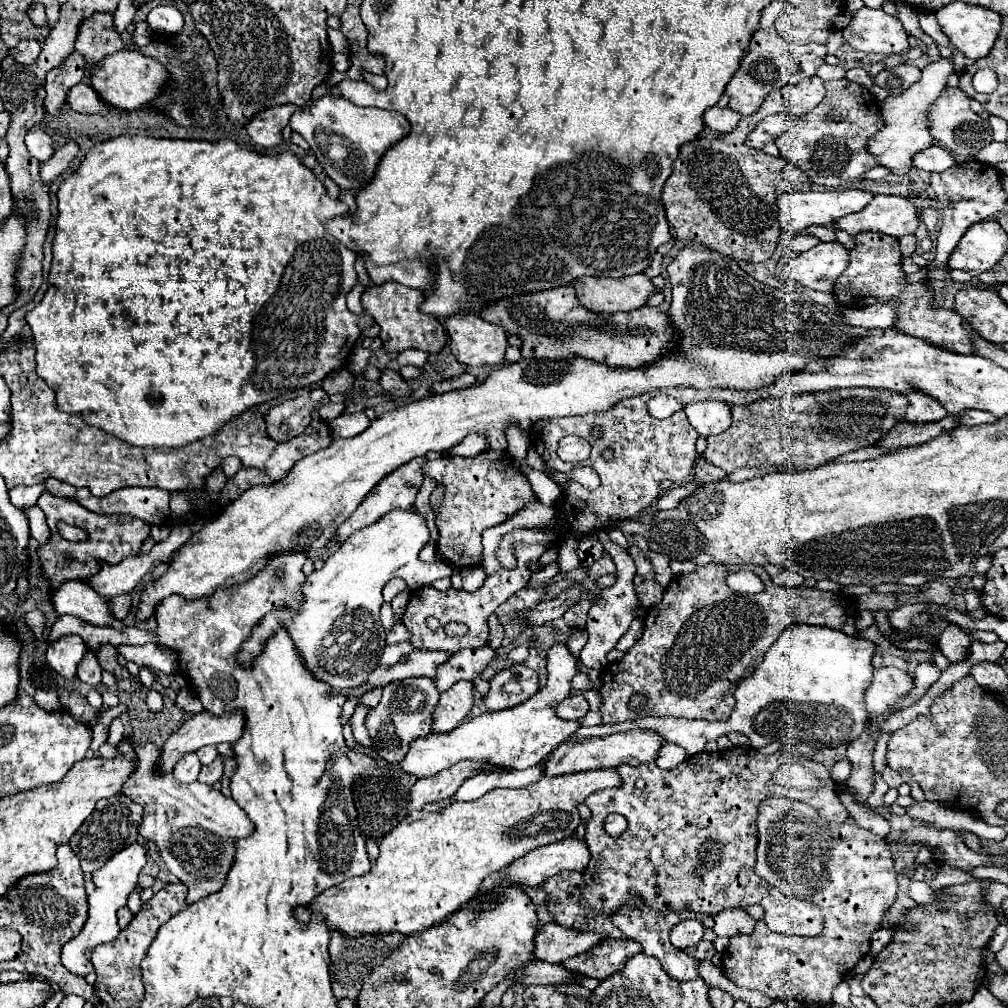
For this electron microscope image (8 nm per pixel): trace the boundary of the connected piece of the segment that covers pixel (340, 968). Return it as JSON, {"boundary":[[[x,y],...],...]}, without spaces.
{"boundary":[[[333,930],[331,932],[331,942],[329,942],[329,974],[331,974],[331,988],[337,1000],[341,998],[355,998],[357,992],[361,990],[363,980],[369,976],[373,970],[373,964],[381,964],[385,958],[385,952],[393,952],[393,948],[399,948],[407,936],[401,936],[399,932],[389,932],[389,936],[361,936],[361,940],[345,940],[341,932]]]}

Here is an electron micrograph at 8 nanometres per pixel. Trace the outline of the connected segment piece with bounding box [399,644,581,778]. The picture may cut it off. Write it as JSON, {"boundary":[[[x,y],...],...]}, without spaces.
{"boundary":[[[555,644],[547,654],[547,684],[539,688],[535,696],[525,700],[519,706],[499,710],[499,712],[485,712],[481,716],[471,718],[469,722],[453,728],[445,734],[429,734],[415,740],[399,764],[399,768],[407,774],[415,774],[419,778],[433,776],[443,768],[449,768],[461,760],[481,760],[491,762],[497,768],[507,770],[525,770],[539,764],[549,752],[553,752],[561,742],[571,738],[579,722],[561,720],[555,712],[557,704],[565,700],[571,692],[571,678],[577,674],[577,660],[571,656],[565,644]]]}

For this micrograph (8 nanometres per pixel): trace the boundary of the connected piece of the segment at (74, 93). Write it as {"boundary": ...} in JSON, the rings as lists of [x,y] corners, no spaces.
{"boundary":[[[81,82],[81,84],[73,86],[73,88],[69,88],[65,100],[67,100],[67,104],[75,112],[83,112],[83,114],[113,112],[113,108],[109,108],[105,102],[101,102],[101,98],[97,96],[97,92],[87,82]]]}

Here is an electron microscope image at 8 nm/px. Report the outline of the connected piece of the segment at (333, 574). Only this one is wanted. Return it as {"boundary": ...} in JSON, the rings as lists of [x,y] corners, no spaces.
{"boundary":[[[393,510],[377,524],[361,528],[341,548],[323,564],[321,570],[311,572],[301,586],[303,604],[299,612],[289,608],[277,608],[261,618],[253,628],[249,640],[245,640],[237,652],[237,664],[251,668],[253,658],[257,658],[267,640],[279,628],[289,630],[293,646],[297,648],[305,668],[309,672],[333,686],[333,688],[355,688],[365,684],[367,676],[377,668],[381,652],[385,648],[385,630],[379,622],[379,608],[383,604],[381,590],[387,580],[399,576],[407,582],[409,590],[427,586],[433,580],[451,576],[453,568],[437,568],[437,564],[427,564],[419,560],[421,548],[429,540],[429,530],[425,520],[411,510]]]}

